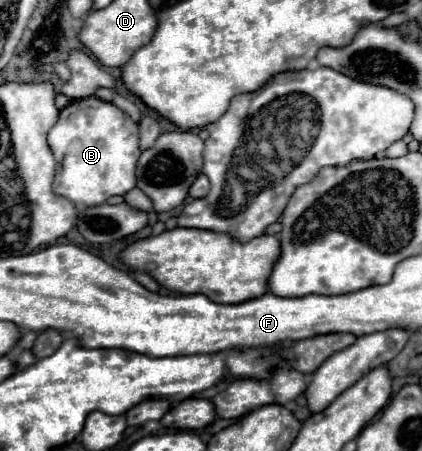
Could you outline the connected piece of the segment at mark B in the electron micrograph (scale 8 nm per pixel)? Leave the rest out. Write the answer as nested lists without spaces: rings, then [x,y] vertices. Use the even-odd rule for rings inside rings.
[[[95,96],[73,100],[59,112],[59,120],[49,130],[47,142],[57,160],[53,190],[59,196],[77,204],[97,206],[135,186],[135,166],[137,156],[141,156],[139,124],[115,104]]]

